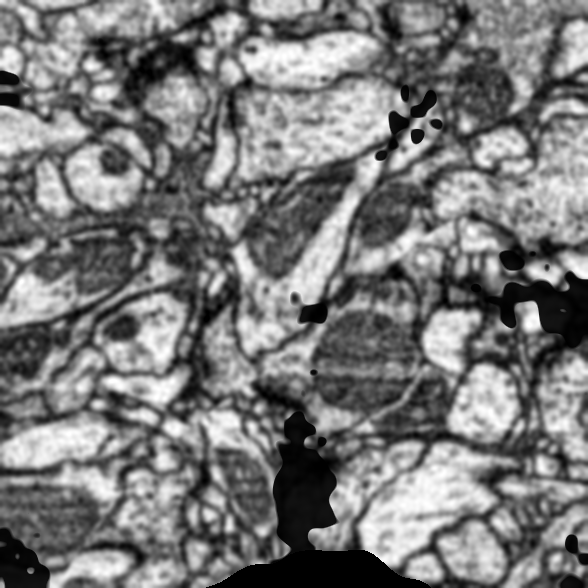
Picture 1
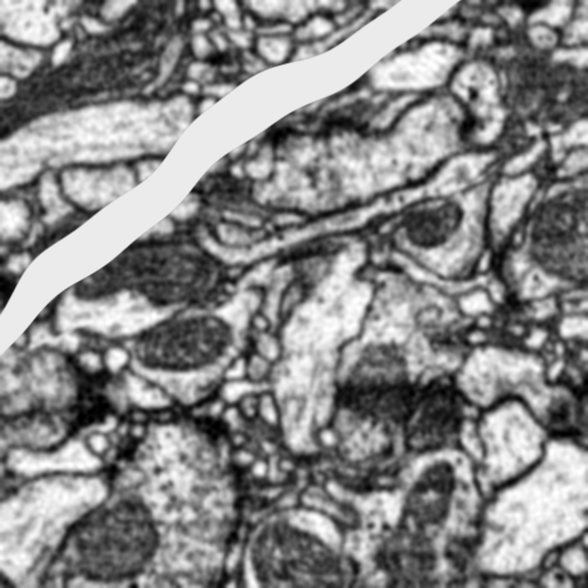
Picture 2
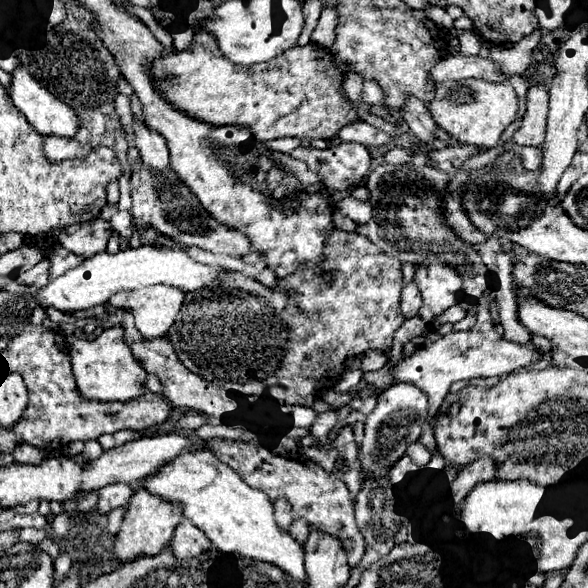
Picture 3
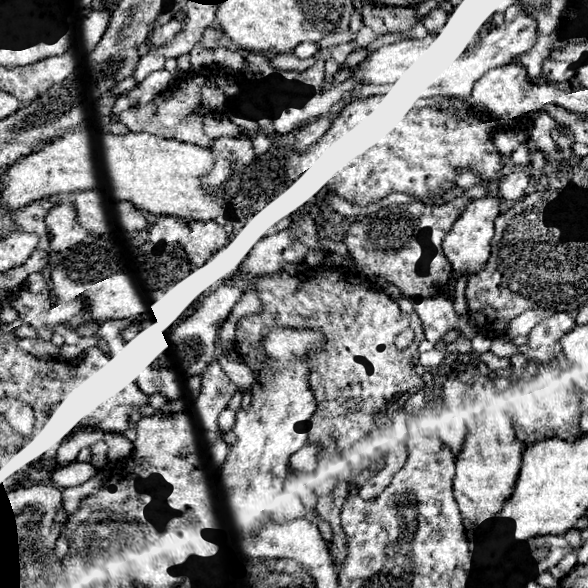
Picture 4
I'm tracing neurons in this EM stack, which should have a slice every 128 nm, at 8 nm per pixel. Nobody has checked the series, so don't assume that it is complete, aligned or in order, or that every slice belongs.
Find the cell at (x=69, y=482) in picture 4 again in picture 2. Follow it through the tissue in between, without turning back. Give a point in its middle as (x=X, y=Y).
(x=75, y=457)

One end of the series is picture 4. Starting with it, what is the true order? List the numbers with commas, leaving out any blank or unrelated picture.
4, 2, 1, 3

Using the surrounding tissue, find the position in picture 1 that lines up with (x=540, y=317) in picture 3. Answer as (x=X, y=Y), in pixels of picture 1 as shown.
(x=29, y=399)

